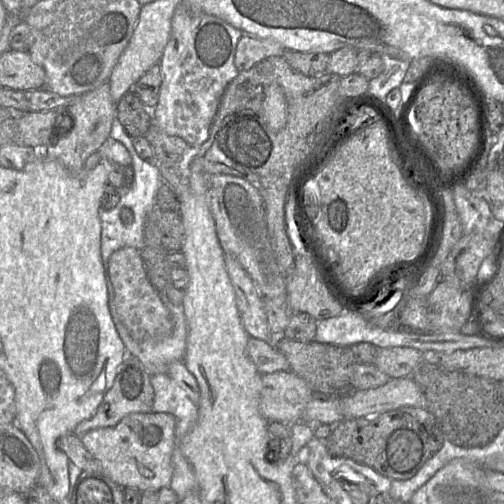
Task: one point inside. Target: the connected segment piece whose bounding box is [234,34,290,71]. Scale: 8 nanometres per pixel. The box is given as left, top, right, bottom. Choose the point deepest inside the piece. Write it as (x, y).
(250, 50)

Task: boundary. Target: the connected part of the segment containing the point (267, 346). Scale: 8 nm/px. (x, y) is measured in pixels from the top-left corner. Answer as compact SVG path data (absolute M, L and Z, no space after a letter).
M248 337L247 350L261 375L277 371L290 371L288 360L274 343Z

